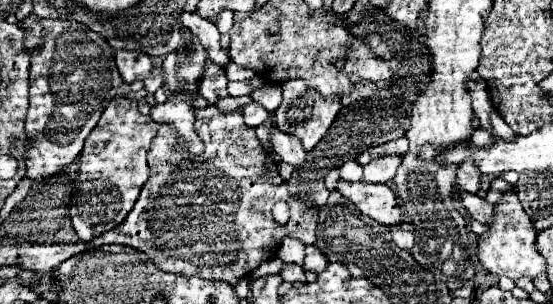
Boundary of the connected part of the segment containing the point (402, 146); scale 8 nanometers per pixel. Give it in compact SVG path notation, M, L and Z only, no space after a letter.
M399 138L399 140L387 142L387 144L369 148L369 150L363 152L361 156L357 156L357 162L359 162L359 164L367 164L367 158L373 158L373 156L379 156L379 154L405 154L407 150L409 150L407 138Z

